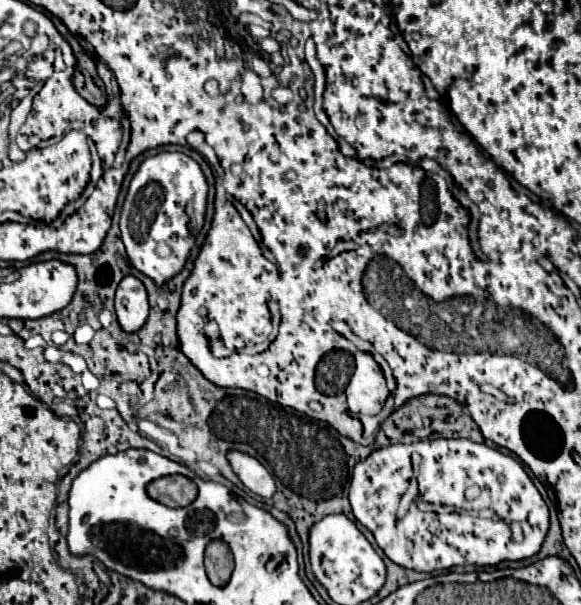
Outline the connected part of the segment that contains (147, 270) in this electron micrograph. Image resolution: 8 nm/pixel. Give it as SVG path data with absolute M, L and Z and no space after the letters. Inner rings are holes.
M164 151L146 157L136 169L122 207L120 231L130 263L144 275L152 277L156 285L162 285L182 271L194 245L196 231L204 225L206 195L208 183L200 165L184 153ZM160 243L168 245L168 253L160 255Z

